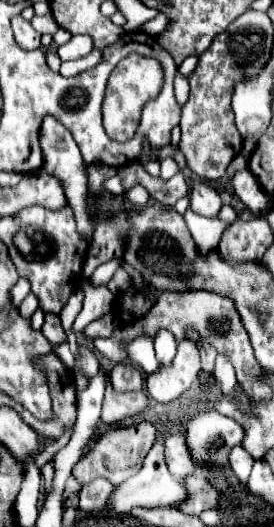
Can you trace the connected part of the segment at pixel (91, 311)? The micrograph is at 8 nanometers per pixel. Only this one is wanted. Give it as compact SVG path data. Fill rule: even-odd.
M84 279L80 289L84 291L84 305L72 325L74 333L80 333L94 319L100 319L110 313L110 307L114 307L116 301L116 297L108 291L106 285L94 285L92 279Z

